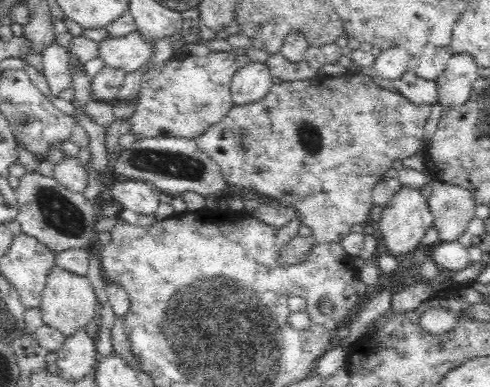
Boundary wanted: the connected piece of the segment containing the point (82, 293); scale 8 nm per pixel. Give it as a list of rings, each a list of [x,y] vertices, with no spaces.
[[[56,267],[46,278],[46,288],[42,294],[42,302],[39,311],[42,313],[45,325],[51,326],[64,336],[72,336],[80,330],[85,330],[92,320],[98,320],[99,307],[96,305],[96,293],[94,287],[84,276],[78,276]]]

